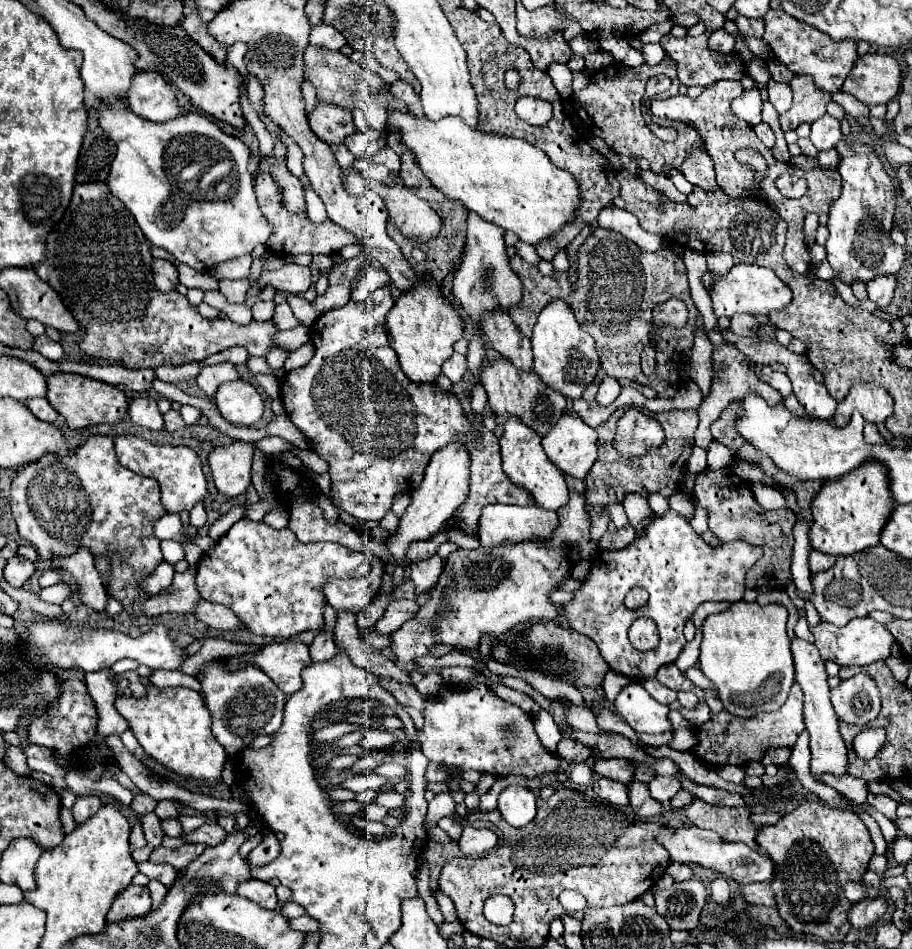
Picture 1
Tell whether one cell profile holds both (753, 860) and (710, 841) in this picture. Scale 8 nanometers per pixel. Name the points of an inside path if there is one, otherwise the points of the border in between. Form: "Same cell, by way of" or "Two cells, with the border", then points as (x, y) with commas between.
Same cell, by way of (730, 856)

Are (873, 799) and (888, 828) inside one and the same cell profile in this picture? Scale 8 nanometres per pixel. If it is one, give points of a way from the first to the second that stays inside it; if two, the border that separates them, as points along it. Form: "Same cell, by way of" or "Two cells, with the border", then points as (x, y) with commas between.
Two cells, with the border (866, 803), (876, 808), (876, 810), (884, 814), (884, 816), (886, 816), (888, 820), (891, 820), (895, 823)

